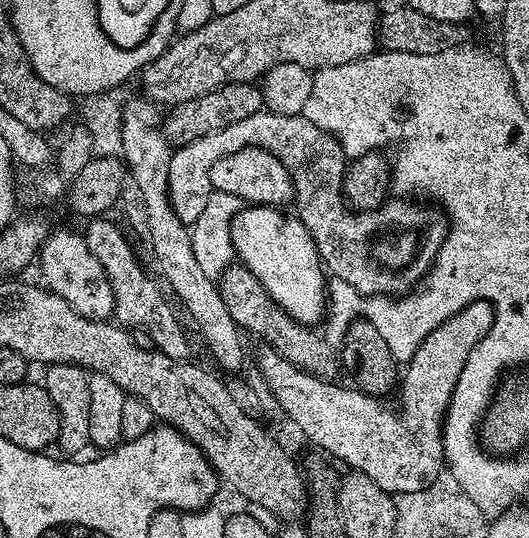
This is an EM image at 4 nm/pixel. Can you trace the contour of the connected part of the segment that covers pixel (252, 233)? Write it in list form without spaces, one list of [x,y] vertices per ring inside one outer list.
[[[244,206],[231,222],[231,244],[235,246],[238,262],[265,285],[269,297],[289,313],[299,323],[315,325],[324,318],[328,306],[328,284],[325,282],[325,268],[319,257],[319,247],[313,241],[309,229],[294,214],[286,215],[286,210],[277,207]]]

